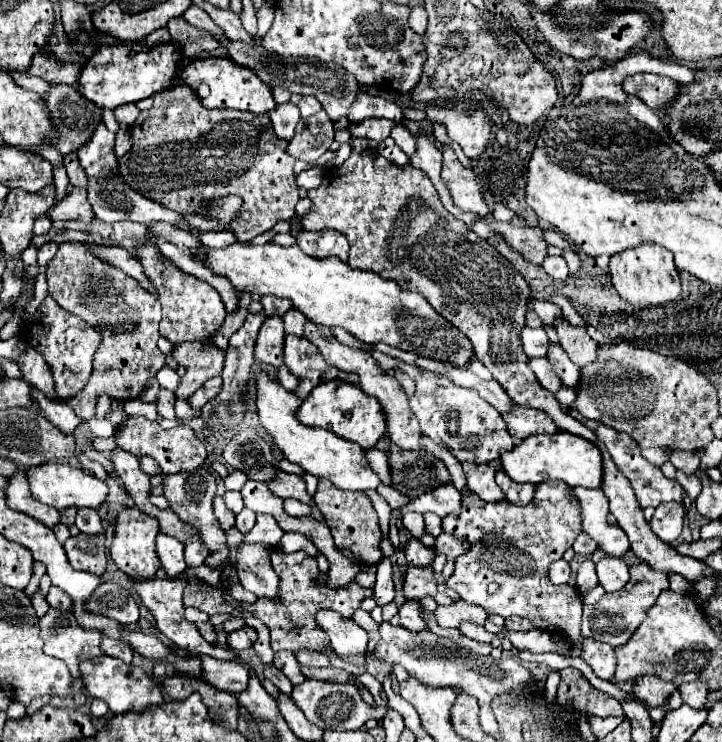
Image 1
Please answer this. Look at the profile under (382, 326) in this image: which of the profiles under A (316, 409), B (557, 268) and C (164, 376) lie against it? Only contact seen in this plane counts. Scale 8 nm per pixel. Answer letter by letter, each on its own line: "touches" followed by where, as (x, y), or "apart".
A: apart
B: apart
C: apart

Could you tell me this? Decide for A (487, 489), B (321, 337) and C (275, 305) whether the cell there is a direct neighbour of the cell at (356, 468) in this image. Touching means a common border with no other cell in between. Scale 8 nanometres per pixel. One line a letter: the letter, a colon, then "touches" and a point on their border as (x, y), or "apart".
A: apart
B: apart
C: apart

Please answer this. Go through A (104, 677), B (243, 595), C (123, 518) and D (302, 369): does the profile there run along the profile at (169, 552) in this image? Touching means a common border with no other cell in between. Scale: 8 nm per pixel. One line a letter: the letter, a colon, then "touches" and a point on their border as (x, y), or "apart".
A: apart
B: apart
C: touches (155, 549)
D: apart

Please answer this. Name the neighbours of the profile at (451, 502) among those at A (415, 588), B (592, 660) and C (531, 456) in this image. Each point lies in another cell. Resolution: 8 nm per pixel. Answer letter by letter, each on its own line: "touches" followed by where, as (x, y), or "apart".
A: apart
B: touches (458, 511)
C: apart

